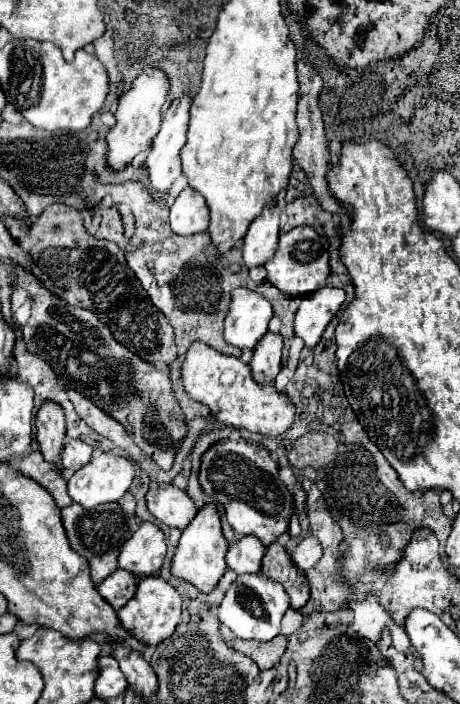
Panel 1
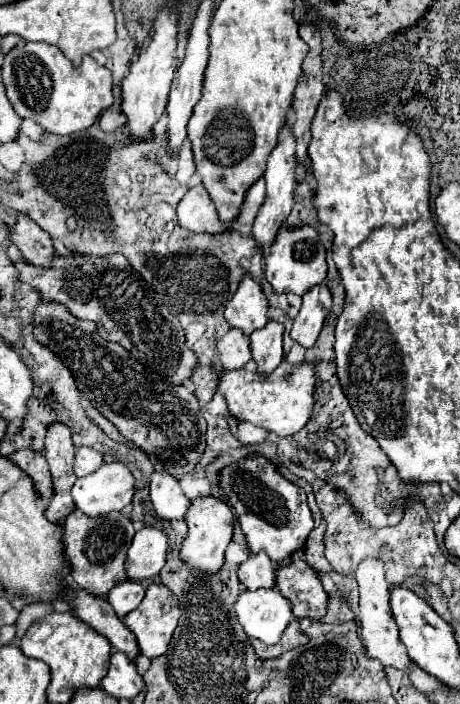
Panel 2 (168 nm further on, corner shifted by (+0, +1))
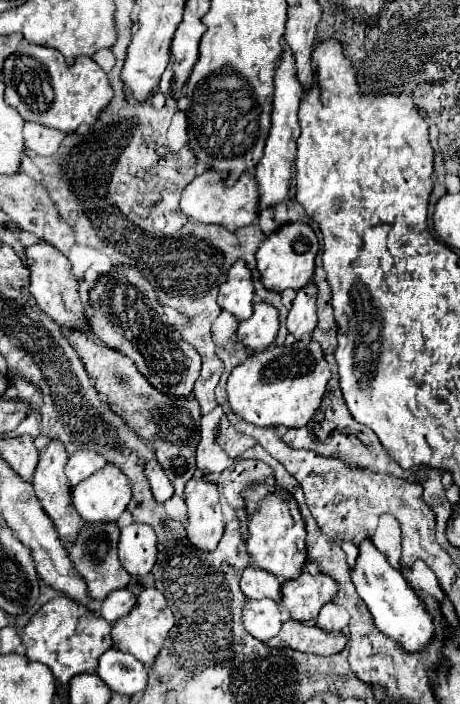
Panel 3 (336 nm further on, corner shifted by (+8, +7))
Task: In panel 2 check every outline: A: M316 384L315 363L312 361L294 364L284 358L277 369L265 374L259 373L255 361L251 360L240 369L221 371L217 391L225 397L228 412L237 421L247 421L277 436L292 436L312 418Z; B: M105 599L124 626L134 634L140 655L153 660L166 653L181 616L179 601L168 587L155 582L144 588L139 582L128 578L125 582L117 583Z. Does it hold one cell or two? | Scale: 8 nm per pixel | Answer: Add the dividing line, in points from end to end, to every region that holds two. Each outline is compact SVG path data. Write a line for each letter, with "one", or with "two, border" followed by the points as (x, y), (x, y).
A: one
B: two, border (146, 588), (144, 596), (137, 607), (128, 612), (121, 620)

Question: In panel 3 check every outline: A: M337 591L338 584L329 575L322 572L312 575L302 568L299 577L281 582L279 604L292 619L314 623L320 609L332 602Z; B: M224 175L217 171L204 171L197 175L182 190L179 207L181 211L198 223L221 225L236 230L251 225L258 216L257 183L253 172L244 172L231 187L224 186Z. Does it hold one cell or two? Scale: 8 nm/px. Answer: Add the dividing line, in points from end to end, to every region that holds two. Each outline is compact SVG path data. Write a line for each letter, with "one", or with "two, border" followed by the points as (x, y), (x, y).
A: one
B: one

